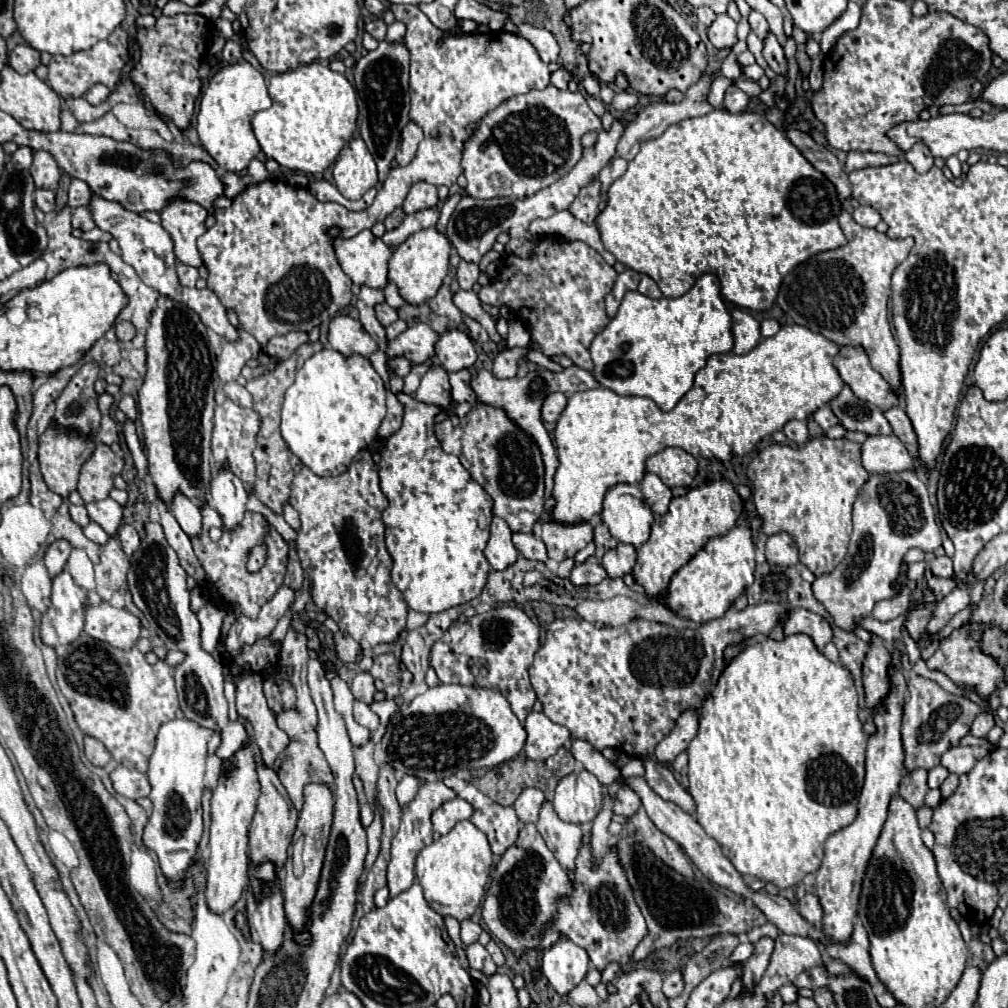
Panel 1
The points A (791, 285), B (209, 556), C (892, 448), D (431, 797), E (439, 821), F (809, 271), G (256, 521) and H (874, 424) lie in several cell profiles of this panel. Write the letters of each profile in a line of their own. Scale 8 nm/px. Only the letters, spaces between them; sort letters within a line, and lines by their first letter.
A F
B G
C
D
E
H

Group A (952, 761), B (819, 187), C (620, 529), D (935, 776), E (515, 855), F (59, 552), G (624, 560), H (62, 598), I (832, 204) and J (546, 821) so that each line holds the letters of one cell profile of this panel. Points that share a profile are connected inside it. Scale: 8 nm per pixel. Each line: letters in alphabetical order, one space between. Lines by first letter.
A
B I
C
D
E
F
G
H
J

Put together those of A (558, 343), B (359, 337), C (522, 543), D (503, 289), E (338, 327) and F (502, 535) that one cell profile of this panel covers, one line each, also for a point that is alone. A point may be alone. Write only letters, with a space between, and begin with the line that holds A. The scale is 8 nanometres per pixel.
A D
B E
C
F

